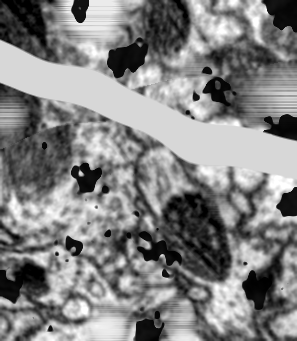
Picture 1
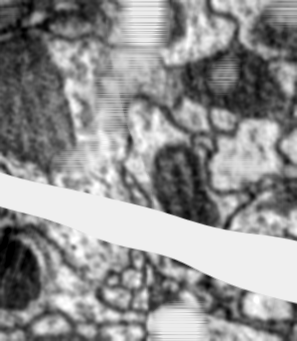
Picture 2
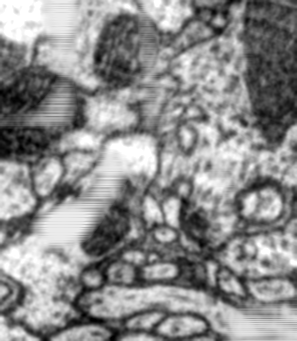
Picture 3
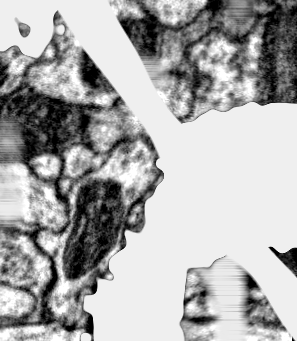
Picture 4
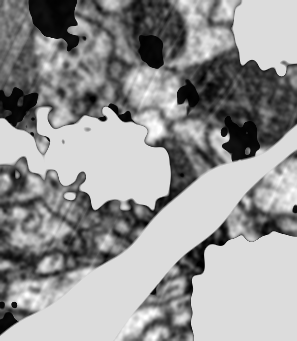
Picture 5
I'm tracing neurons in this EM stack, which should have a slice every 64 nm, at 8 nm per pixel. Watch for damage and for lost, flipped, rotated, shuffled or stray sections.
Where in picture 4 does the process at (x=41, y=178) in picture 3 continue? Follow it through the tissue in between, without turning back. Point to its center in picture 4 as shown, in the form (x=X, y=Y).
(x=46, y=166)

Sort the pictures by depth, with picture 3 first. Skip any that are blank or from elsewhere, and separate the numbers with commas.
3, 5, 1, 4, 2

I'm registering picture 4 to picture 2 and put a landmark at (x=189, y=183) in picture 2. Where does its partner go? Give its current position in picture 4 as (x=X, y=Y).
(x=90, y=222)

